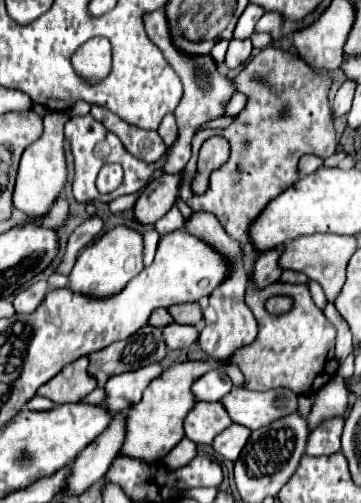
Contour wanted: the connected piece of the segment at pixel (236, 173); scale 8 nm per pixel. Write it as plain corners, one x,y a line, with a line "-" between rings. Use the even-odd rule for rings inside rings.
263,48
243,68
243,72
235,76
233,82
239,92
249,96
249,104
229,128
199,130
193,136
193,156
183,170
179,196
195,212
209,212
219,218
219,222
225,226
225,232
243,246
243,256
249,262
251,276
253,264
259,256
259,248
255,246
255,242
251,242
249,236
251,224
273,198
277,198
283,190
299,180
299,158
303,154
309,154
311,150
323,156
335,154
337,138
333,130
331,106
327,100
331,78
329,74
307,68
301,58
293,58
279,48
-
215,134
225,136
231,142
231,156
227,164
211,172
209,190
203,194
195,194
191,190
191,180
197,170
195,158
201,144

